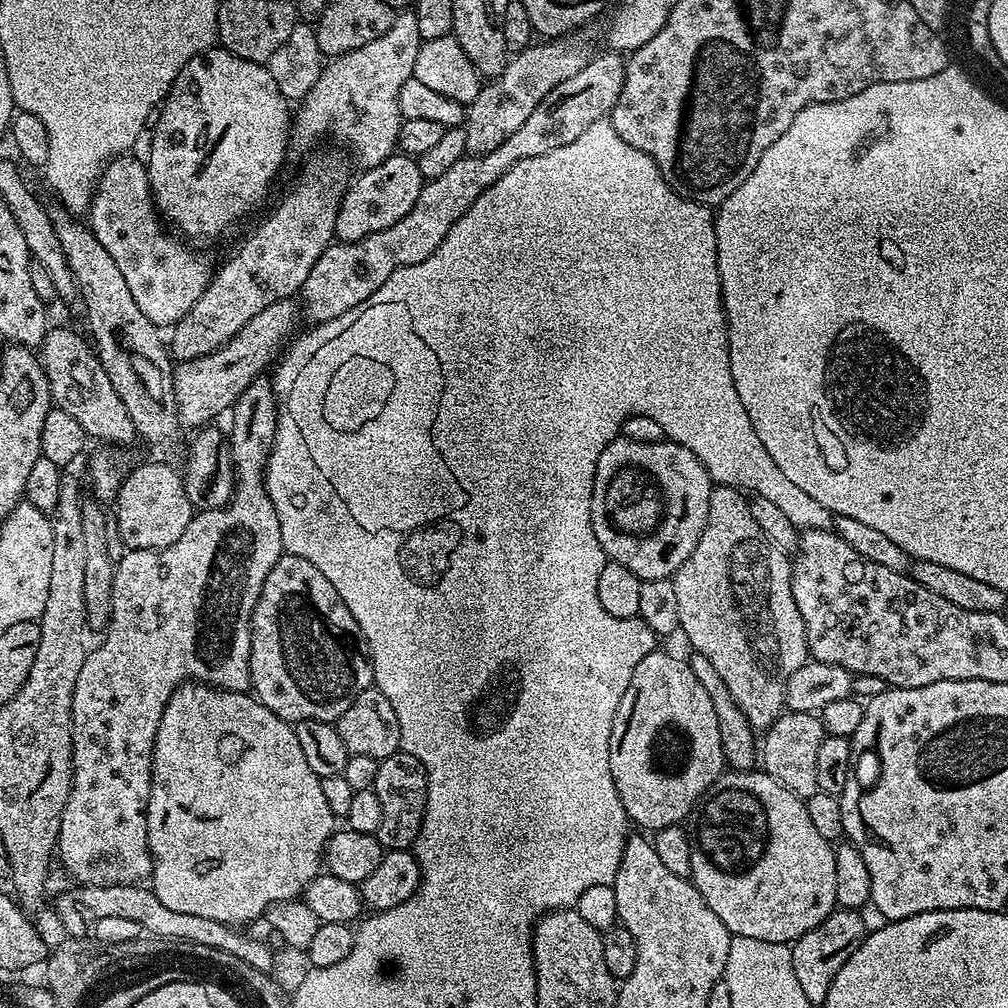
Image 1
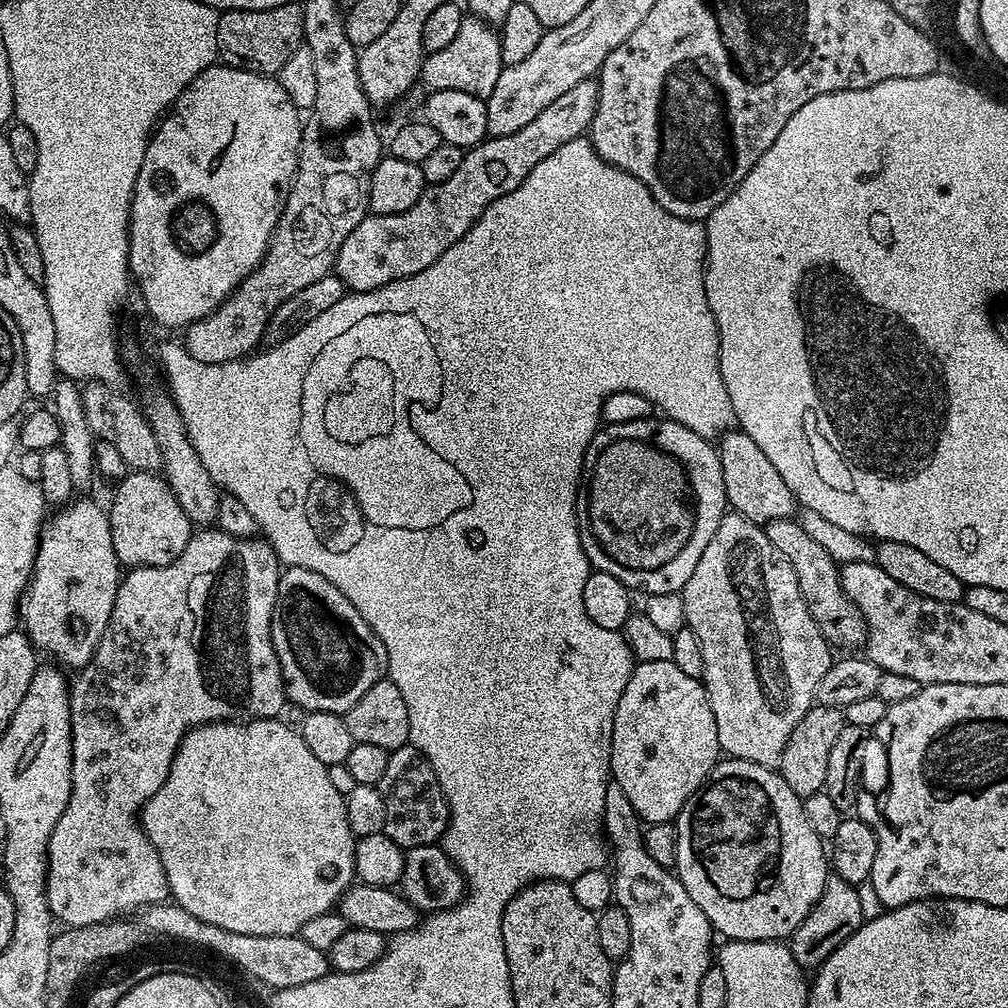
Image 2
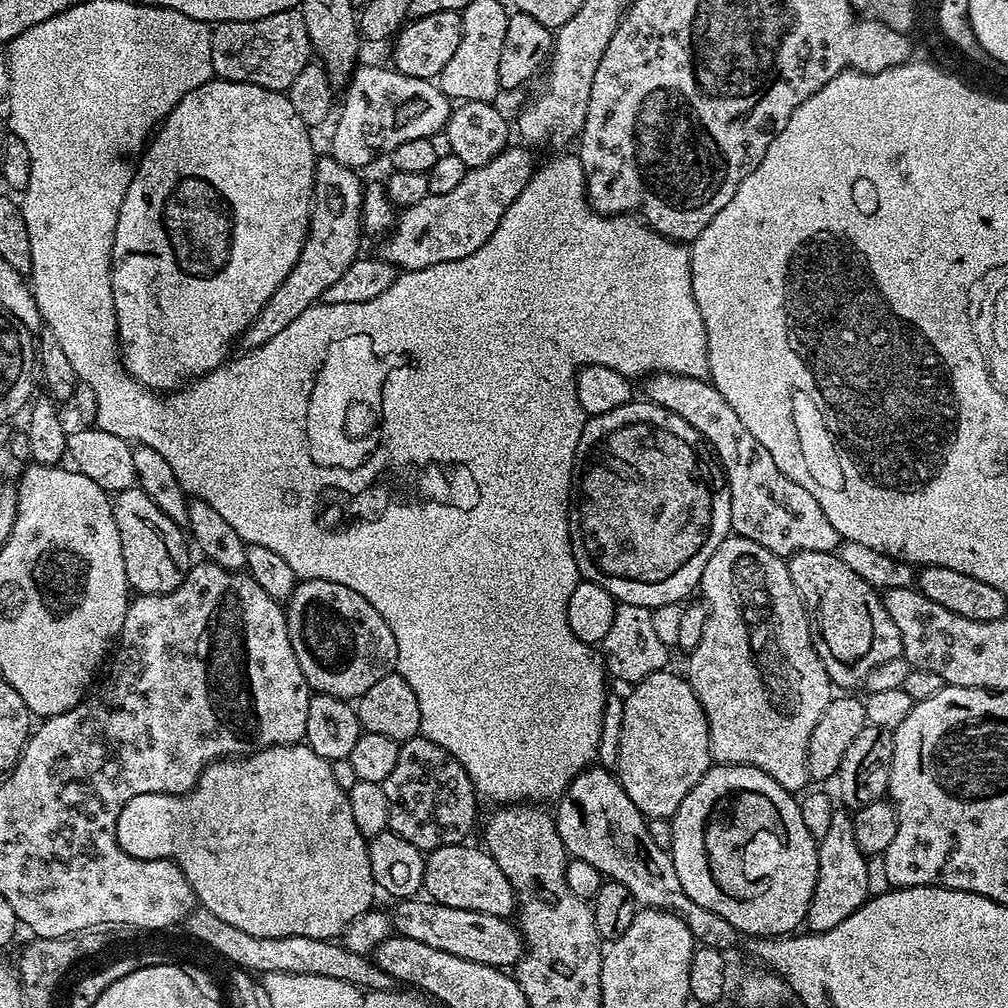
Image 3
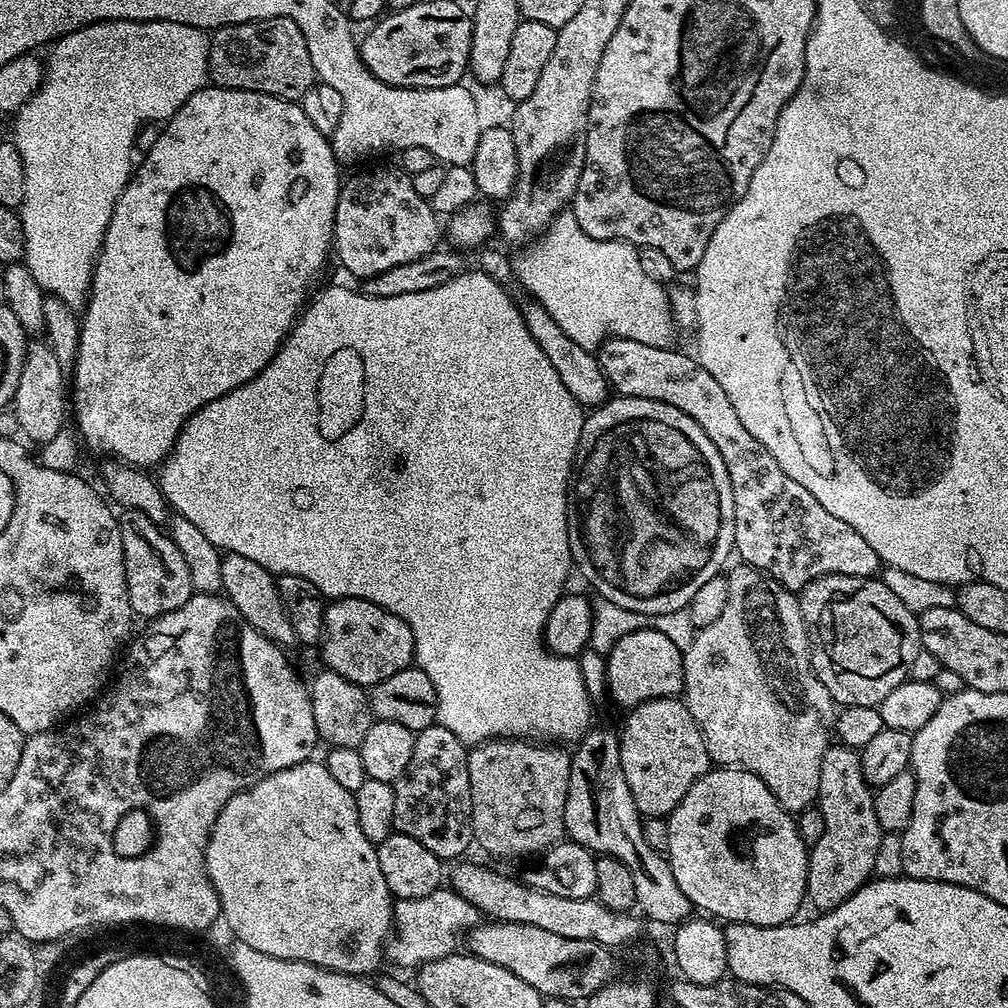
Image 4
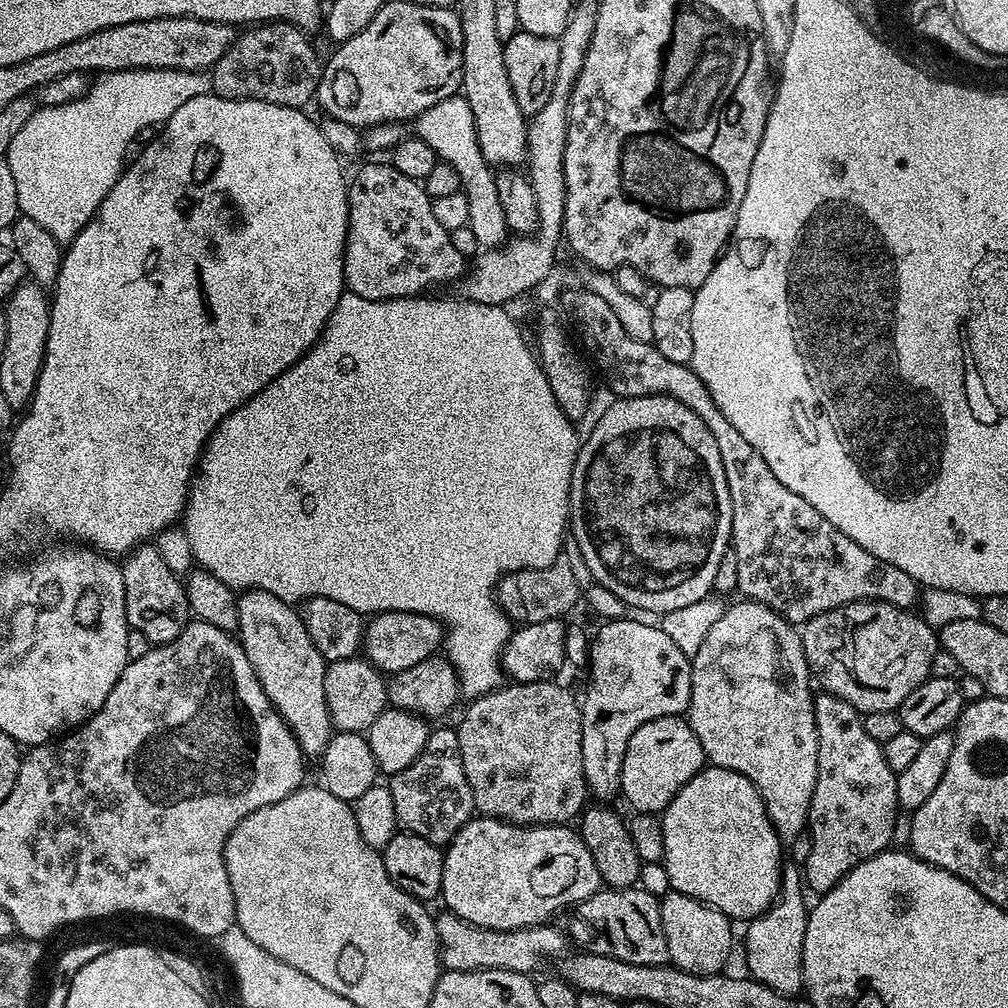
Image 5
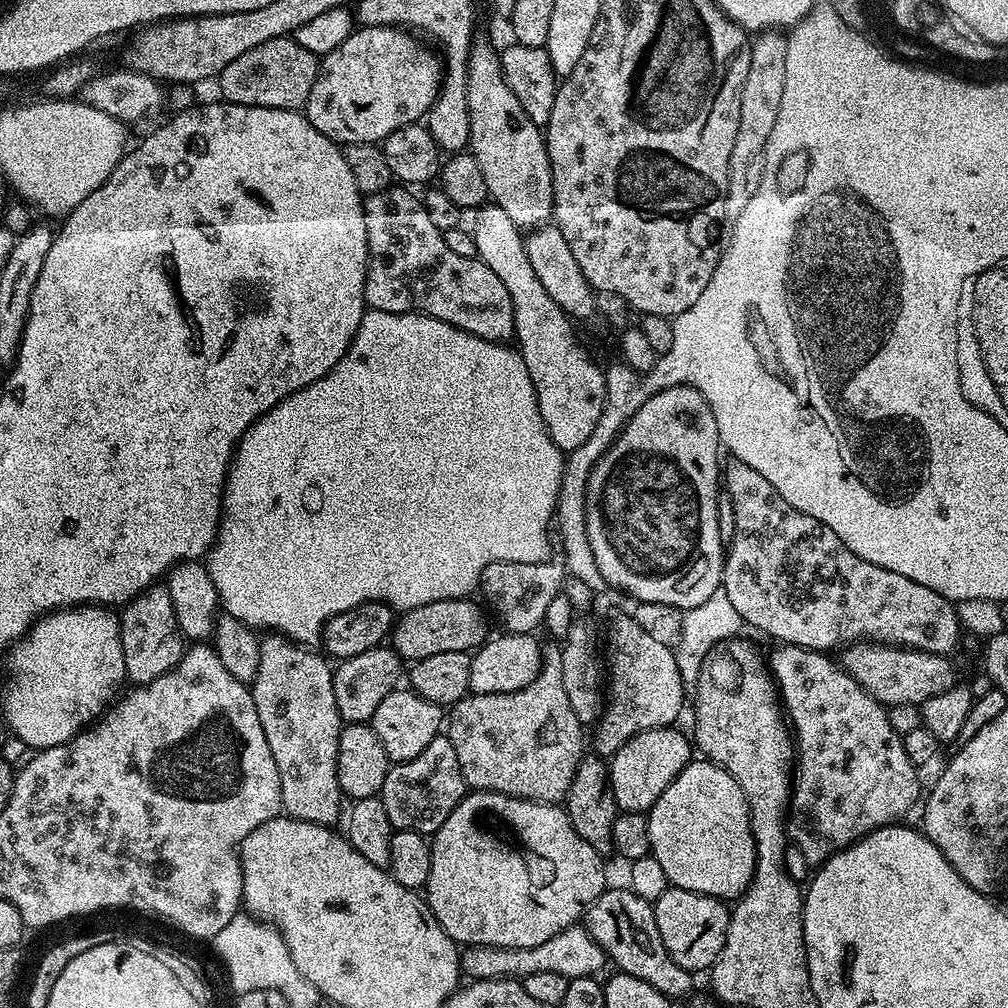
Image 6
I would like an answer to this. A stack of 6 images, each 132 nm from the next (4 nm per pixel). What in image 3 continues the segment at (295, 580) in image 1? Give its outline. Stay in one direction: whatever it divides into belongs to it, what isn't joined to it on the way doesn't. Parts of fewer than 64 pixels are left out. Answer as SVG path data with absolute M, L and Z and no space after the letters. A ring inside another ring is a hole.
M300 580L292 597L286 601L286 615L294 658L298 658L298 666L302 666L302 674L313 693L325 692L352 702L366 694L366 690L370 690L378 678L393 675L398 654L394 630L386 626L386 618L382 618L382 614L378 614L378 610L374 610L374 606L370 606L362 594L354 594L354 590L338 582Z

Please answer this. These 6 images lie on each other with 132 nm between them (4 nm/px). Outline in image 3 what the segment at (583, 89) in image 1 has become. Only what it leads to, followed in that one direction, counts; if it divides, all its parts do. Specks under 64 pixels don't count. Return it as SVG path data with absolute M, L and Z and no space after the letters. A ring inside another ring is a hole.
M509 146L493 160L486 162L486 166L470 168L462 178L462 182L458 182L458 186L450 190L450 194L429 195L422 198L422 202L414 202L414 206L403 209L397 215L396 223L383 237L385 240L378 252L379 259L390 262L398 270L413 272L429 268L438 262L454 262L458 258L466 258L474 254L474 250L478 250L478 246L482 246L488 241L490 234L498 230L498 222L502 222L502 214L506 214L510 202L514 202L514 198L522 194L528 179L532 176L534 163L532 164L532 156L528 153L531 151L527 147L519 147Z

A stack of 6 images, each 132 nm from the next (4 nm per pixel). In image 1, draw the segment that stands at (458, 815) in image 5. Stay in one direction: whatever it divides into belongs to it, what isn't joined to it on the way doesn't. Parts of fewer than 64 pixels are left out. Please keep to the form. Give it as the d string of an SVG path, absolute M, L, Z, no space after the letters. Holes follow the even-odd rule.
M403 750L390 754L390 758L380 761L372 789L378 794L378 803L382 806L382 823L374 833L380 847L393 852L411 849L420 833L428 801L428 783L422 762Z

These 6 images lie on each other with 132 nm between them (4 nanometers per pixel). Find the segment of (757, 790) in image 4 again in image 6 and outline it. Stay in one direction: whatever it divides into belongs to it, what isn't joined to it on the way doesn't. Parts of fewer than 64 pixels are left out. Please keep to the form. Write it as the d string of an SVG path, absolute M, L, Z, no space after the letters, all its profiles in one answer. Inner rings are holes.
M696 758L662 790L658 802L648 809L648 829L650 830L650 855L666 870L669 885L682 890L694 890L698 894L715 896L725 902L735 901L743 896L752 884L752 875L756 865L756 843L750 826L748 803L732 775L713 764L707 758Z

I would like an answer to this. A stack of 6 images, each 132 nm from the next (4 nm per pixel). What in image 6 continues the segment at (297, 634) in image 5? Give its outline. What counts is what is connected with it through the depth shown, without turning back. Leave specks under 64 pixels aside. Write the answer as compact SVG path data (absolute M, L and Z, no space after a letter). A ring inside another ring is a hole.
M265 635L260 642L258 674L250 687L254 706L258 710L258 722L262 722L262 734L266 734L266 746L270 746L270 754L274 754L274 766L278 766L283 811L295 820L332 826L342 816L342 793L336 777L338 738L342 721L338 714L338 702L334 702L333 665L328 665L329 661L319 651L312 651L316 650L309 650L287 636Z

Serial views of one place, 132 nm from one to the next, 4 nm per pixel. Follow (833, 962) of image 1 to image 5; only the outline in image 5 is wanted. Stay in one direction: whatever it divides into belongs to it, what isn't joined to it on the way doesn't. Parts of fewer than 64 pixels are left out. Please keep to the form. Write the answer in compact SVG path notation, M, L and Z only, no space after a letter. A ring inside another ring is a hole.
M820 694L815 697L816 741L818 742L818 778L814 798L810 802L806 834L812 840L810 858L802 866L807 887L816 894L829 892L854 866L866 858L877 856L892 844L894 822L898 815L899 794L896 789L897 773L890 770L881 744L866 734L861 713L850 702L837 696Z

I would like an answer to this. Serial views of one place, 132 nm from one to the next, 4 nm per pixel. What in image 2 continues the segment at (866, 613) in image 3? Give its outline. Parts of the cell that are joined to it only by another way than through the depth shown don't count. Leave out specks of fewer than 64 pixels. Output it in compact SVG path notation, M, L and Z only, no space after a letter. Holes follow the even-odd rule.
M799 519L771 520L763 525L763 530L766 538L770 538L770 546L774 546L774 550L778 550L778 554L782 554L786 562L790 562L798 578L802 598L808 603L810 614L829 645L836 650L859 649L856 647L859 644L861 647L867 641L868 623L864 621L864 615L858 610L858 606L854 606L854 602L848 599L846 590L842 590L840 568L836 561L830 558L830 554L826 554L826 550L822 550L822 546L818 546L818 542L814 542L814 538L810 538L810 534L806 534L806 530L802 530Z

